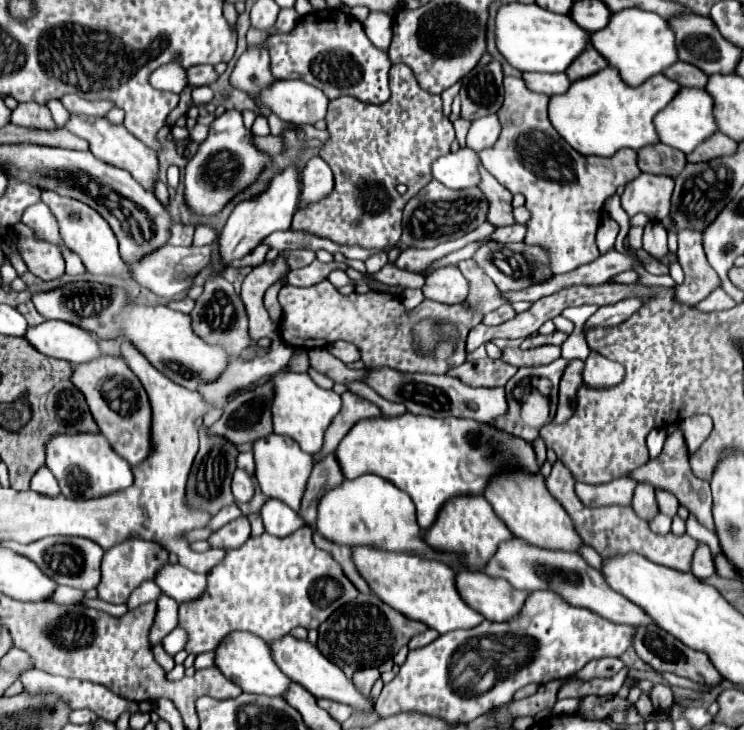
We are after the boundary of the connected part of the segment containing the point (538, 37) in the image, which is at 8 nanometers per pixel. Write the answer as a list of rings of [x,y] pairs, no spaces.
[[[506,3],[496,13],[494,29],[496,49],[502,57],[518,71],[546,71],[558,73],[564,71],[586,47],[590,33],[580,29],[568,15],[558,15],[538,5],[524,3]]]

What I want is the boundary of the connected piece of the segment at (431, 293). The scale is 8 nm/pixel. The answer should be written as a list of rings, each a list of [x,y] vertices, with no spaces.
[[[456,265],[440,267],[426,277],[422,293],[438,303],[460,303],[468,297],[468,281]]]

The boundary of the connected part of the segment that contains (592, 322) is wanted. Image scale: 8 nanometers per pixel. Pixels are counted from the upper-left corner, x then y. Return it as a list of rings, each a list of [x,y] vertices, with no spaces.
[[[624,299],[618,301],[614,305],[608,307],[600,307],[584,325],[584,329],[588,327],[612,327],[612,325],[620,325],[624,323],[634,311],[640,309],[640,299]]]

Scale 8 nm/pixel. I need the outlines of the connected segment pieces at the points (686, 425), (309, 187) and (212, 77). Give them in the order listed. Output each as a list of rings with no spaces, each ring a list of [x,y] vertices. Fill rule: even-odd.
[[[708,415],[688,417],[680,423],[680,429],[682,429],[682,437],[684,437],[684,443],[686,443],[688,457],[690,457],[698,449],[698,443],[710,435],[712,419]]]
[[[312,157],[308,165],[302,171],[302,203],[300,207],[306,207],[308,203],[320,201],[324,195],[328,195],[334,189],[334,179],[328,163],[322,157]]]
[[[194,65],[188,69],[188,83],[190,85],[212,85],[218,79],[218,73],[212,65]]]

